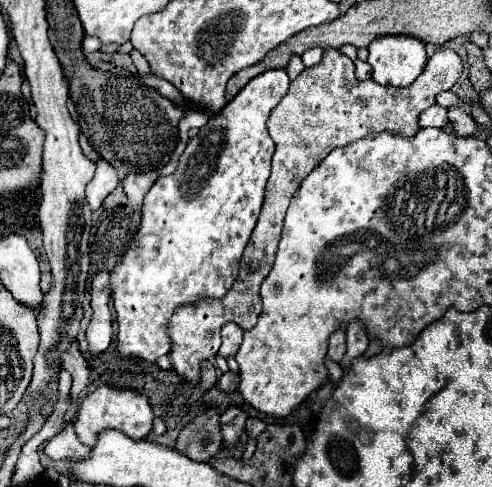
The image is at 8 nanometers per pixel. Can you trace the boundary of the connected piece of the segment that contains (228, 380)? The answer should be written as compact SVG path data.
M228 371L228 373L222 373L222 375L220 375L216 387L223 392L233 392L238 388L238 383L240 383L238 373Z

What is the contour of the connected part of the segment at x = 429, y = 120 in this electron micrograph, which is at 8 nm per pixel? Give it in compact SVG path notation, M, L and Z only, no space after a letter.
M432 105L420 115L420 127L444 127L448 125L448 109Z

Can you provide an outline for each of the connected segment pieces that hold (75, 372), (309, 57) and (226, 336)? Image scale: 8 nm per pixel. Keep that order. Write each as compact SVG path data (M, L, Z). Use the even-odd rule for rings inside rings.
M68 347L68 351L64 353L62 357L62 365L64 369L72 375L74 383L72 383L72 403L78 403L80 399L80 393L84 391L84 387L88 385L88 379L90 379L90 367L88 367L88 361L82 357L80 349L78 347Z
M312 47L312 49L308 49L308 51L302 55L302 63L304 63L304 67L314 67L314 65L318 65L320 59L322 59L322 55L324 55L324 51L322 51L320 47Z
M226 323L222 327L222 345L220 345L218 355L222 355L222 357L236 355L238 347L242 343L242 335L244 335L244 331L236 323Z

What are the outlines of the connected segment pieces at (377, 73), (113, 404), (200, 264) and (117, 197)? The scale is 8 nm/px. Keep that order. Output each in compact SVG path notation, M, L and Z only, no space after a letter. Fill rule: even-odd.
M406 35L378 37L368 47L372 79L380 85L408 87L426 67L424 43Z
M100 385L80 401L80 413L74 421L74 429L84 445L94 447L98 441L98 435L106 429L118 429L132 439L144 439L152 431L152 419L154 419L154 413L146 395L134 393L134 391L118 391L108 385Z
M284 69L264 71L254 77L218 115L208 119L198 135L188 141L178 159L176 171L168 177L160 177L148 191L142 207L140 227L110 273L118 321L118 357L154 363L170 349L166 325L176 307L192 305L208 297L224 297L234 285L238 277L238 261L258 221L264 187L270 177L274 141L266 127L268 113L286 95L288 85L290 79Z
M120 181L120 185L106 197L104 209L114 209L114 207L120 207L120 205L126 205L126 195L124 195L124 191L122 191L122 181Z

